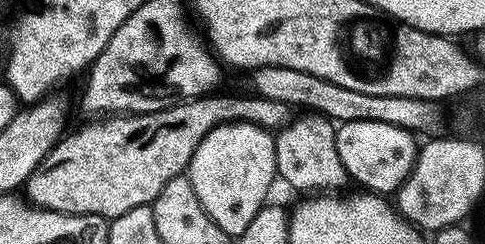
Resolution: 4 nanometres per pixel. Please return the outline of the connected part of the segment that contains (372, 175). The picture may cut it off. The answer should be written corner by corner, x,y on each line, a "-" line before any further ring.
342,122
336,127
339,159
364,191
382,196
396,195
417,165
419,142
410,131
391,124
374,122

